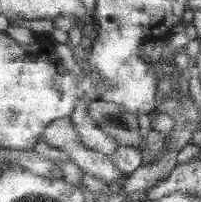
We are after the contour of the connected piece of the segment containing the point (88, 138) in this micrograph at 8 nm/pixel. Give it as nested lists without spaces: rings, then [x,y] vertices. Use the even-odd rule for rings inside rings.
[[[91,100],[80,101],[70,118],[73,120],[74,128],[77,130],[80,140],[89,149],[111,157],[112,153],[115,153],[115,150],[119,147],[118,141],[99,129],[99,126],[93,121],[86,110],[90,103]]]

